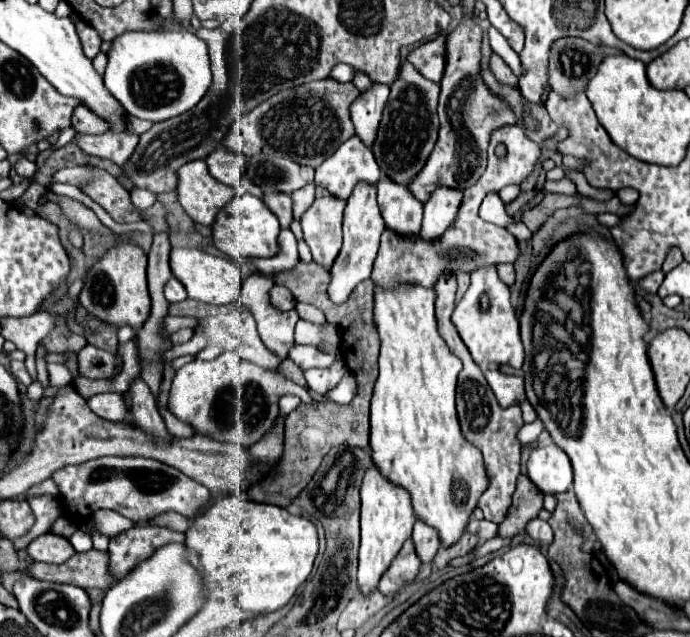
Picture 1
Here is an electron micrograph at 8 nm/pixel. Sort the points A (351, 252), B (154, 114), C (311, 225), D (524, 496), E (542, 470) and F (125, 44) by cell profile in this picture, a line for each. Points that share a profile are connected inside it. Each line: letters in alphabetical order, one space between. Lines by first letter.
A
B F
C
D
E

